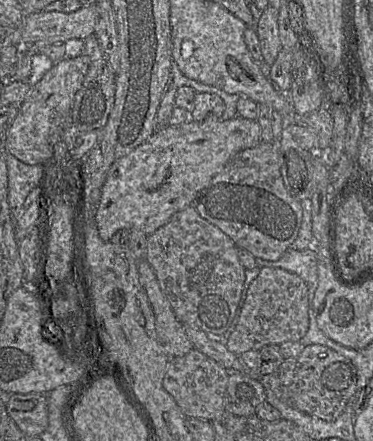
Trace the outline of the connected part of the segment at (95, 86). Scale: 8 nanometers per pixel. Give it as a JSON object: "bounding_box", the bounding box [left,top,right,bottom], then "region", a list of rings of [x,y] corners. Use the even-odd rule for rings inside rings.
{"bounding_box":[71,34,116,133],"region":[[[92,34],[86,37],[84,43],[82,55],[87,55],[91,63],[71,107],[72,123],[79,133],[100,131],[106,125],[114,105],[116,90],[116,73],[110,69],[109,63],[104,59],[95,36]]]}

